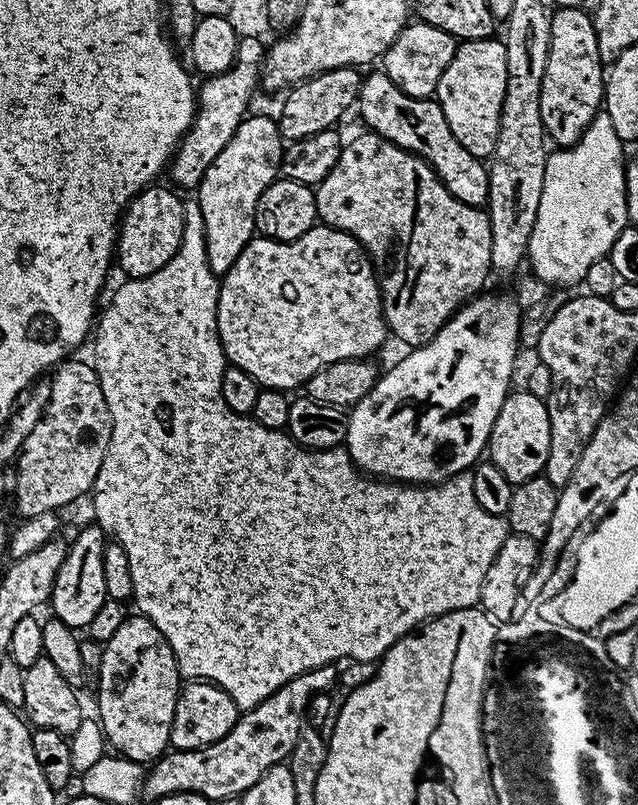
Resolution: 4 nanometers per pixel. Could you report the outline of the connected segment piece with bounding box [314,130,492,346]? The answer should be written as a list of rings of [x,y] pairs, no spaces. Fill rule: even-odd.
[[[364,130],[361,136],[356,136],[351,141],[345,143],[342,154],[338,158],[338,163],[334,165],[334,170],[326,174],[326,178],[321,184],[315,185],[316,193],[316,214],[317,217],[329,228],[341,228],[344,232],[350,233],[364,251],[368,253],[368,259],[371,260],[373,268],[378,270],[378,279],[380,282],[380,297],[384,299],[384,320],[388,324],[389,333],[393,337],[397,336],[402,343],[407,346],[419,346],[428,344],[442,330],[445,322],[451,318],[455,312],[460,311],[469,300],[481,295],[485,291],[484,283],[492,272],[492,263],[490,262],[490,218],[483,207],[475,208],[450,194],[446,186],[440,180],[435,168],[427,160],[420,156],[415,156],[412,152],[407,152],[398,147],[394,142],[382,138],[376,132]]]

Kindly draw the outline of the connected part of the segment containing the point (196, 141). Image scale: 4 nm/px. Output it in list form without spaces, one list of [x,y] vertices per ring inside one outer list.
[[[239,37],[236,42],[234,62],[222,74],[207,77],[204,85],[199,85],[196,94],[196,116],[188,128],[188,133],[180,138],[180,144],[172,154],[172,159],[166,169],[167,175],[172,175],[171,183],[177,189],[199,189],[200,180],[210,168],[210,162],[222,154],[226,142],[234,138],[234,130],[249,115],[252,95],[262,84],[264,58],[266,55],[265,41],[258,37]]]

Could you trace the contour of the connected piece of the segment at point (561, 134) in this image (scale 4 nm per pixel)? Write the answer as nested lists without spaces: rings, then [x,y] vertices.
[[[580,6],[557,7],[550,22],[550,54],[546,58],[546,74],[542,74],[540,105],[547,139],[561,149],[578,143],[604,103],[606,64],[600,58],[592,17],[583,10]]]

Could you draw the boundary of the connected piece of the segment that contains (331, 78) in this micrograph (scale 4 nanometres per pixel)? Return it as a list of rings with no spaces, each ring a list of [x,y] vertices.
[[[336,68],[293,85],[285,95],[287,98],[282,106],[282,116],[278,118],[280,135],[286,142],[291,142],[335,127],[337,121],[359,101],[362,80],[359,69]]]

